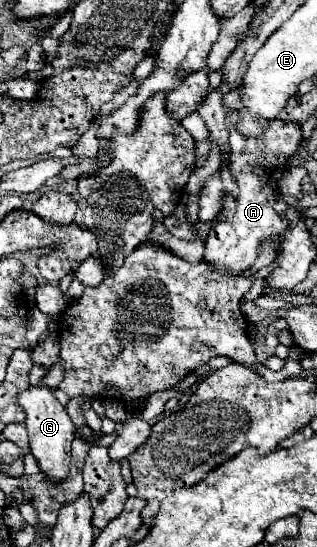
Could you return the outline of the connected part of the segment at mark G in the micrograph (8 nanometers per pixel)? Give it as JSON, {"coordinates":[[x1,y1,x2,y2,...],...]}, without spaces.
{"coordinates":[[32,386,18,396,20,406,26,412,26,430,30,438,30,452,36,458,40,472,46,476,50,484,62,484,68,478,70,470,70,444,74,440,74,424,66,412,66,408,54,398,52,388]]}

